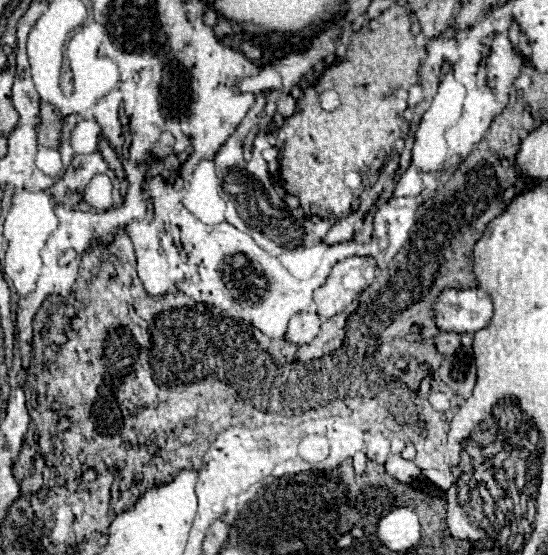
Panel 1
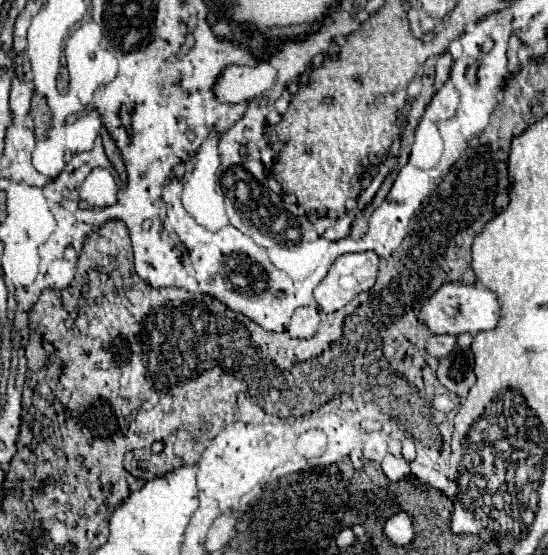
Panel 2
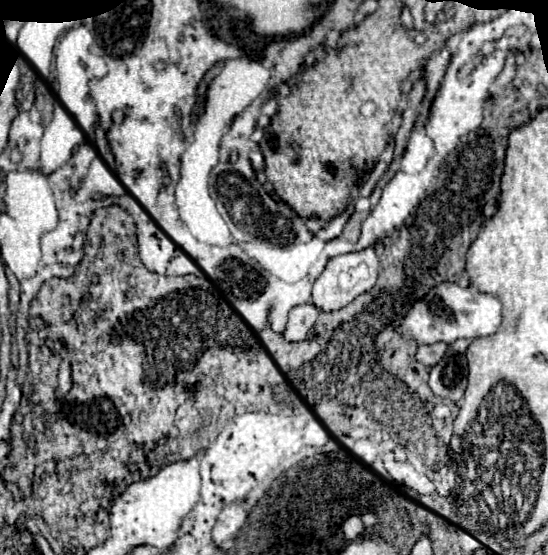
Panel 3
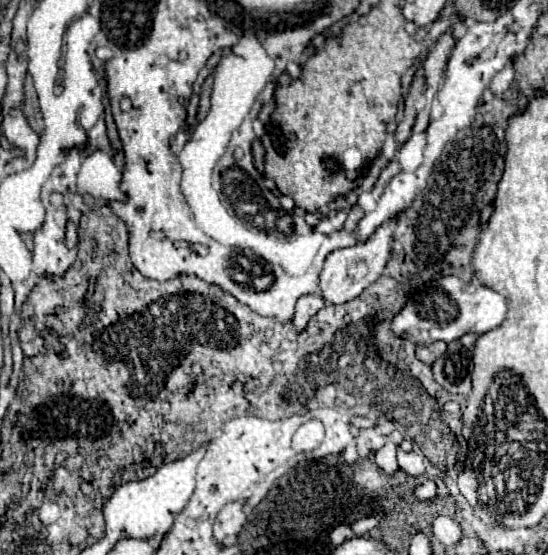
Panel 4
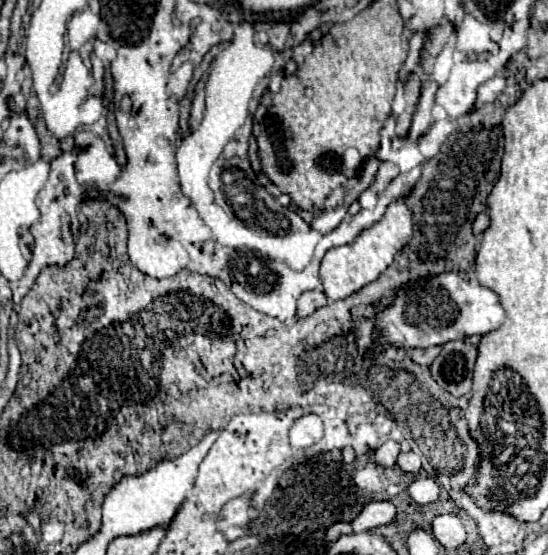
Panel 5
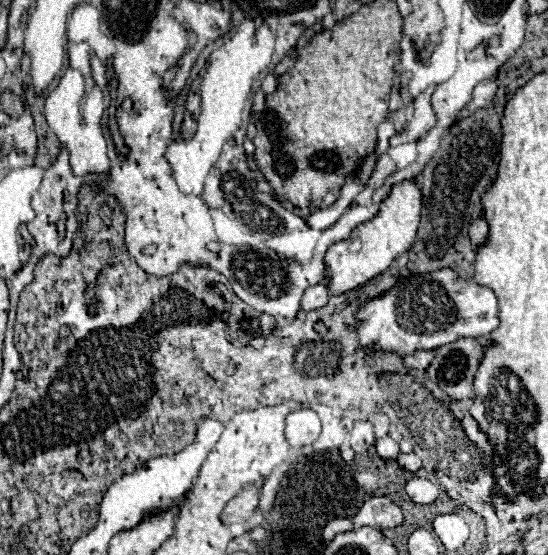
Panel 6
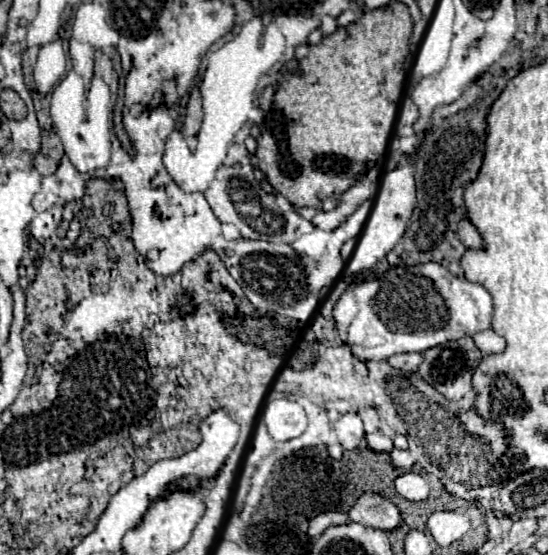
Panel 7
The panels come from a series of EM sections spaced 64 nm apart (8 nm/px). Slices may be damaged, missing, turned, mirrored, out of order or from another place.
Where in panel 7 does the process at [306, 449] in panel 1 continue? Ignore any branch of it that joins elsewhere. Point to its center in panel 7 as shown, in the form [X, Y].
[285, 420]

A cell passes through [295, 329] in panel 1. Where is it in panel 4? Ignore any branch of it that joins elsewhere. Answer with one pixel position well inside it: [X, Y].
[307, 307]

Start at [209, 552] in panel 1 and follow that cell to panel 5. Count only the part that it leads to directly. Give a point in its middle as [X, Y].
[237, 513]

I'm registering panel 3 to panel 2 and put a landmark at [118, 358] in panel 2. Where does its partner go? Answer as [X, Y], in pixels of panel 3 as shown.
[123, 353]

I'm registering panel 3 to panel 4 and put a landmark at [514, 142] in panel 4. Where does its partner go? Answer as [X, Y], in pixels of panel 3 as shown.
[511, 145]

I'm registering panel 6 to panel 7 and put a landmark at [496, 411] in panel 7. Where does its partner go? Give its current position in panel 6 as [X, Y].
[499, 412]

